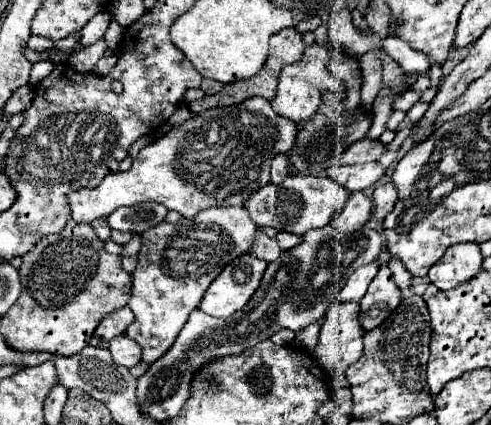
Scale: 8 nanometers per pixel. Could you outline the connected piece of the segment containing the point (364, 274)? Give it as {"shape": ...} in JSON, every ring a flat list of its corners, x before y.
{"shape":[[373,263,373,265,367,265,367,267,361,267,361,269,355,269,349,279,345,281,341,293,339,293,339,301,347,301,347,303,357,303,367,287,369,287,369,281,377,275,379,271,379,263]]}

